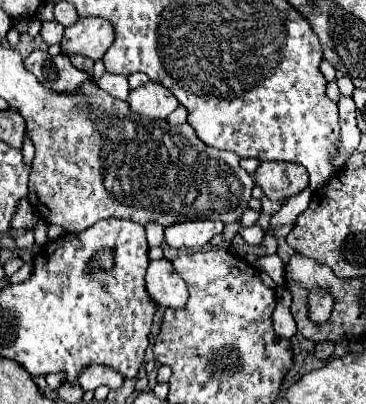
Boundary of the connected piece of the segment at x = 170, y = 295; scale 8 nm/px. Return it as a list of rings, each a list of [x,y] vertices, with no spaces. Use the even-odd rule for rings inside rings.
[[[155,260],[147,268],[147,292],[159,308],[183,308],[187,304],[187,286],[167,260]]]

